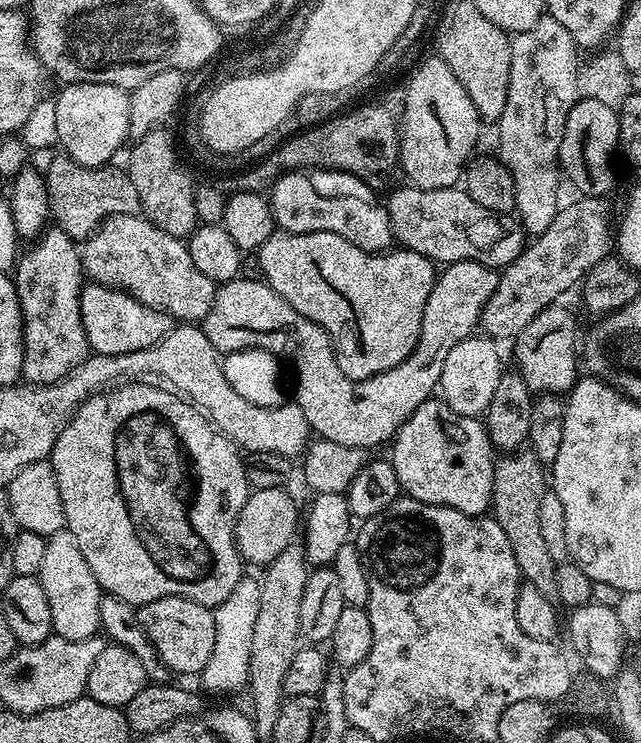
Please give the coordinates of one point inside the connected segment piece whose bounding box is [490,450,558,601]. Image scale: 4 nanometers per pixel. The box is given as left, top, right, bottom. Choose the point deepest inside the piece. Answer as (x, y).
(519, 478)

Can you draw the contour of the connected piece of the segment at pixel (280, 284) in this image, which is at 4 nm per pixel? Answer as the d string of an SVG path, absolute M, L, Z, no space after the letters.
M277 230L273 232L271 238L258 249L258 255L260 257L260 270L263 279L279 296L286 298L286 302L290 302L290 306L294 306L294 310L298 310L298 314L310 318L313 324L324 328L324 333L332 340L332 348L337 351L336 361L338 362L338 366L344 371L344 375L349 376L351 380L365 380L371 376L382 374L386 370L390 370L394 366L401 364L401 362L416 349L416 343L420 337L420 331L422 330L422 310L426 306L426 298L430 298L430 290L434 286L438 275L437 265L422 254L412 252L409 248L402 247L385 251L383 254L377 254L359 249L358 246L354 246L353 243L348 242L334 233L290 233Z

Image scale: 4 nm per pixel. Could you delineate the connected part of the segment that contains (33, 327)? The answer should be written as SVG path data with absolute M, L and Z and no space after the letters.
M55 226L40 232L15 261L14 279L24 319L24 357L21 377L27 383L53 384L90 355L80 313L82 269L77 241Z

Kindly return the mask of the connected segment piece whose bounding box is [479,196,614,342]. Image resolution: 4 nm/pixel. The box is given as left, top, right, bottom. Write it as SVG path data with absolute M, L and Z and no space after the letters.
M586 196L576 198L573 204L566 205L567 203L565 203L557 211L554 222L550 222L550 226L546 226L546 230L542 230L542 234L535 237L518 258L514 258L514 262L510 262L502 269L499 273L498 286L494 290L494 294L490 294L490 302L486 302L486 306L480 315L479 327L484 336L491 337L496 342L503 342L502 340L508 339L508 341L511 341L519 336L520 331L543 308L548 308L557 303L561 299L560 295L563 292L570 291L575 284L576 288L591 268L613 251L614 232L611 227L608 229L608 202L607 199L598 196Z

